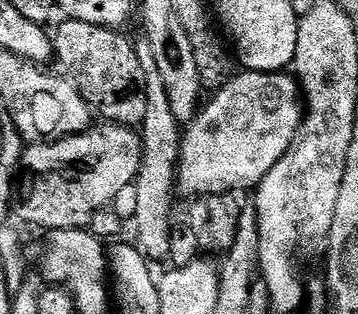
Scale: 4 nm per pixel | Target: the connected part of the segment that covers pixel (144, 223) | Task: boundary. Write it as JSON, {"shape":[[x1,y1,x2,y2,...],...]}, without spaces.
{"shape":[[146,37,140,38,135,43,135,52,137,57,141,61,141,69,147,74,147,100,145,101,145,117,141,124,141,138,143,140,143,156,141,157,141,163,139,165,139,175,135,179,133,184,133,192,135,191,135,231,139,234,137,238,137,246,144,255,147,256,148,260,156,261,155,259,166,260,170,253,170,231,173,224,171,215,171,191,173,195,173,184,177,179,177,168,179,166,179,140,181,138,181,124,177,121,177,117,173,117,173,109,169,106,169,96,165,94,165,84,161,81,161,73,157,73,157,64,153,61,153,53,149,49,149,41]]}

